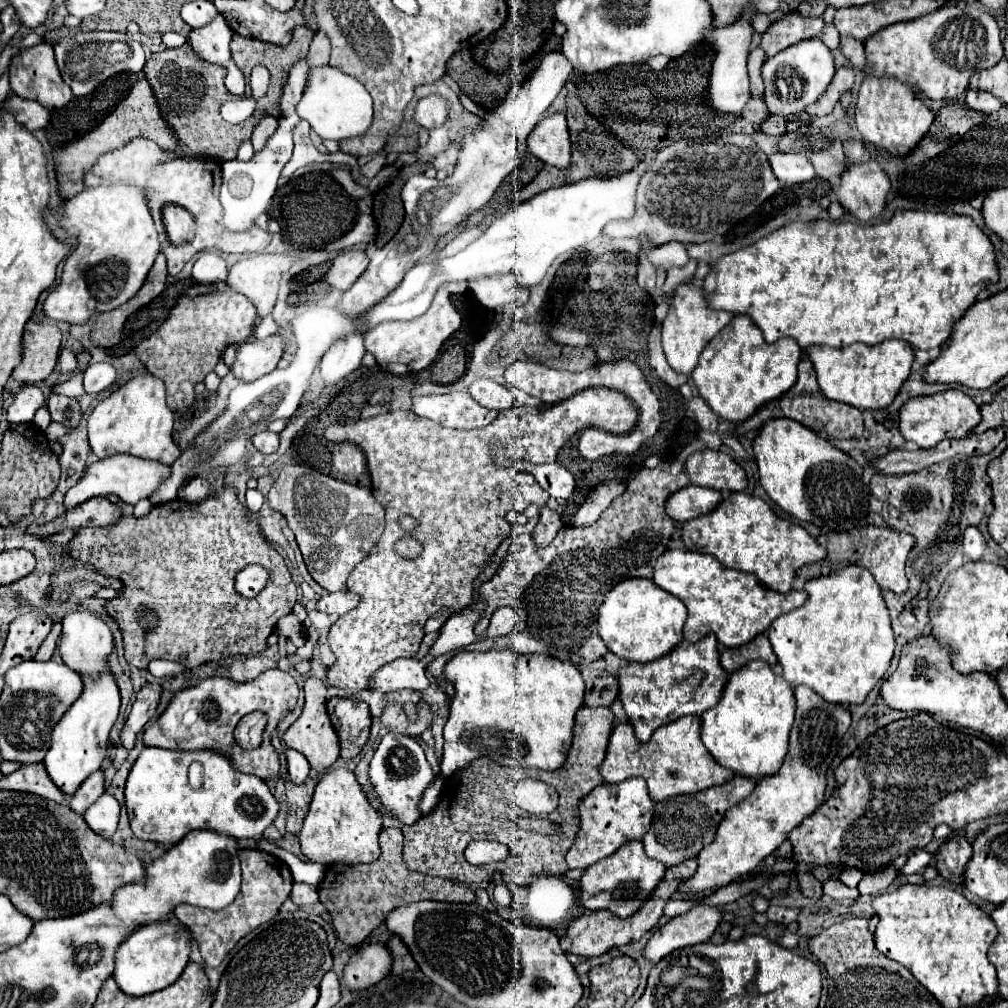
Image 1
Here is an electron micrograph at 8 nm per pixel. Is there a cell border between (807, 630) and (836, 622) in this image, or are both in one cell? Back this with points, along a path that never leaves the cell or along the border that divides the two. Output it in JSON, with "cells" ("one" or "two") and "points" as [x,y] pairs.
{"cells":"one","points":[[821,618]]}

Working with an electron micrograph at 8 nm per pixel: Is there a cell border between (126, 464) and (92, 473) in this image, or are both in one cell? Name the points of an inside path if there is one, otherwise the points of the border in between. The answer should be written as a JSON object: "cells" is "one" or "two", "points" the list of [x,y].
{"cells":"one","points":[[109,469]]}

